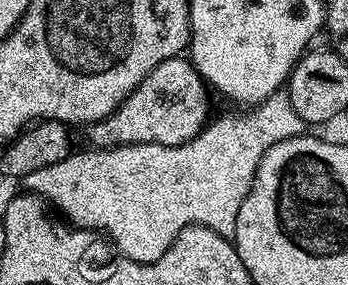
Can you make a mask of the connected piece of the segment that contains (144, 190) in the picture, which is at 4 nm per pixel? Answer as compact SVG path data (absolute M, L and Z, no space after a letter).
M282 93L272 94L253 109L243 111L246 111L243 115L222 115L218 120L207 122L201 133L184 145L125 143L123 147L90 149L87 155L71 153L64 161L56 161L56 165L44 165L44 169L21 176L20 183L29 194L45 199L51 208L59 207L78 226L75 228L96 231L105 238L107 235L125 258L151 263L164 257L172 241L193 223L227 237L233 236L236 213L240 213L240 205L244 197L248 197L264 153L280 141L303 134L308 127Z

